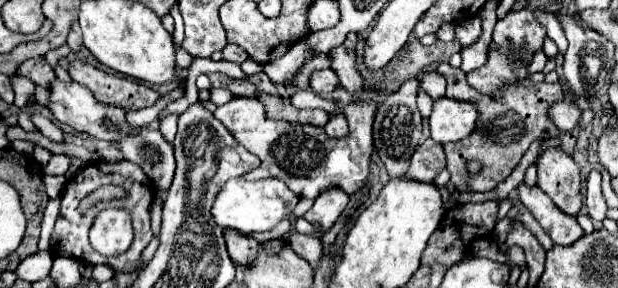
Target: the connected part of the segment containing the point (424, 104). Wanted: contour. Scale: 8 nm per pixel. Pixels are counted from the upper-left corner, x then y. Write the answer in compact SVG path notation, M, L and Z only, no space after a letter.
M418 90L417 108L419 108L419 112L421 112L423 120L425 120L425 118L429 118L429 114L431 114L431 106L433 106L433 100L431 100L423 90Z

